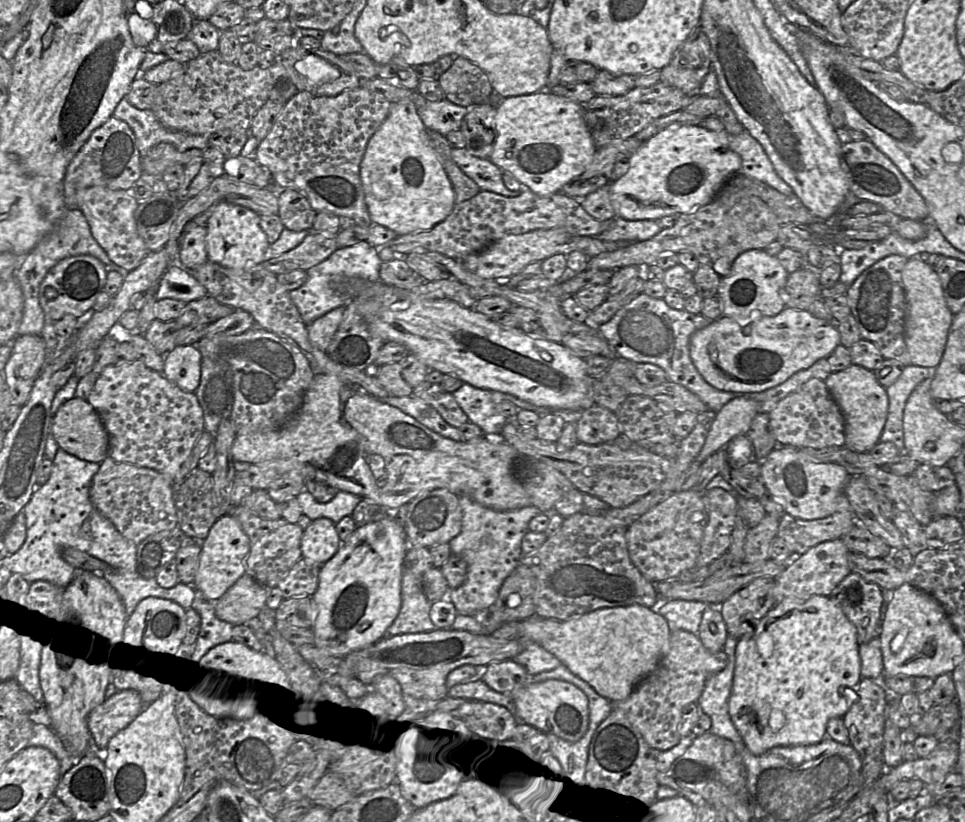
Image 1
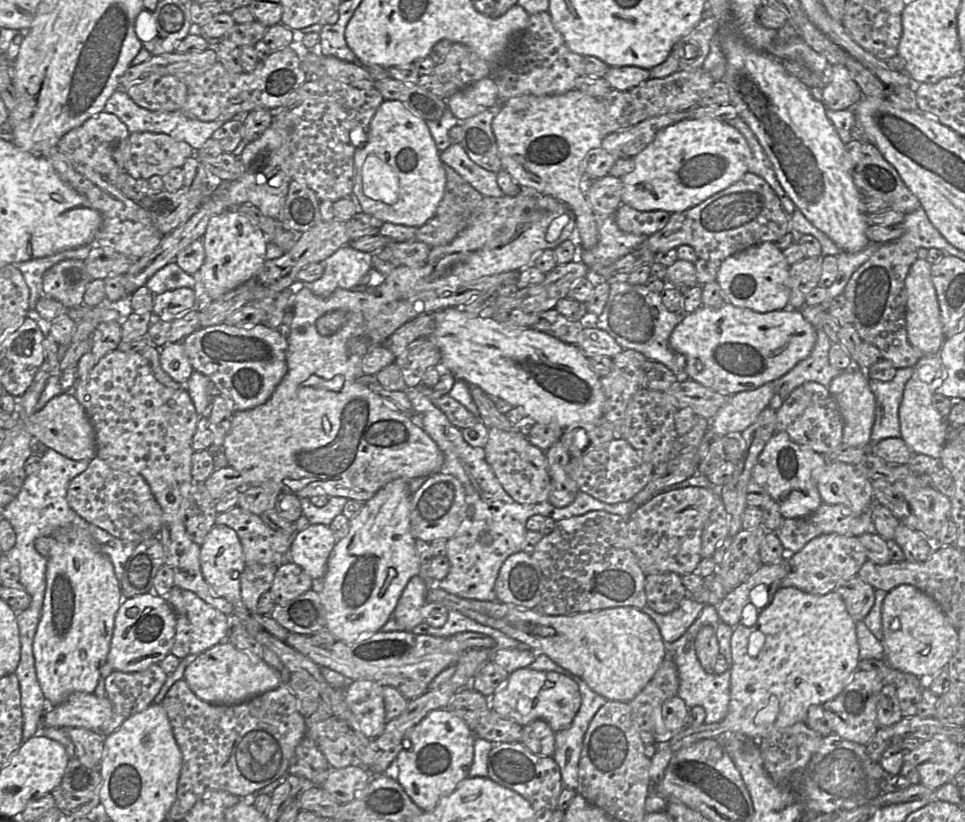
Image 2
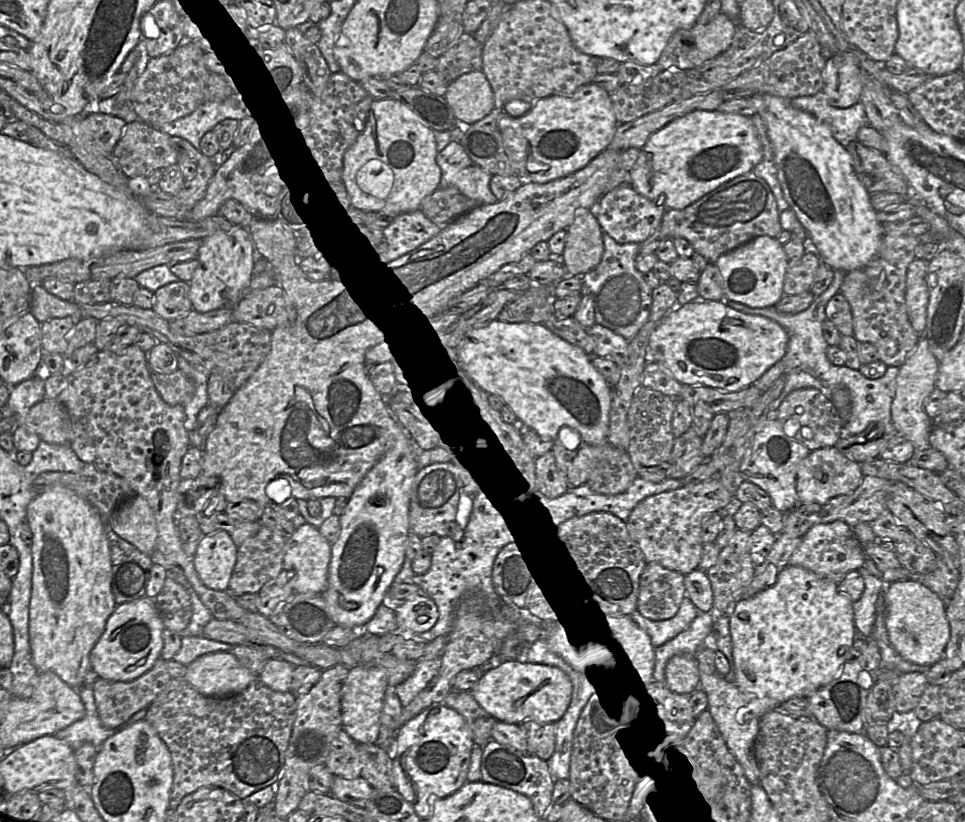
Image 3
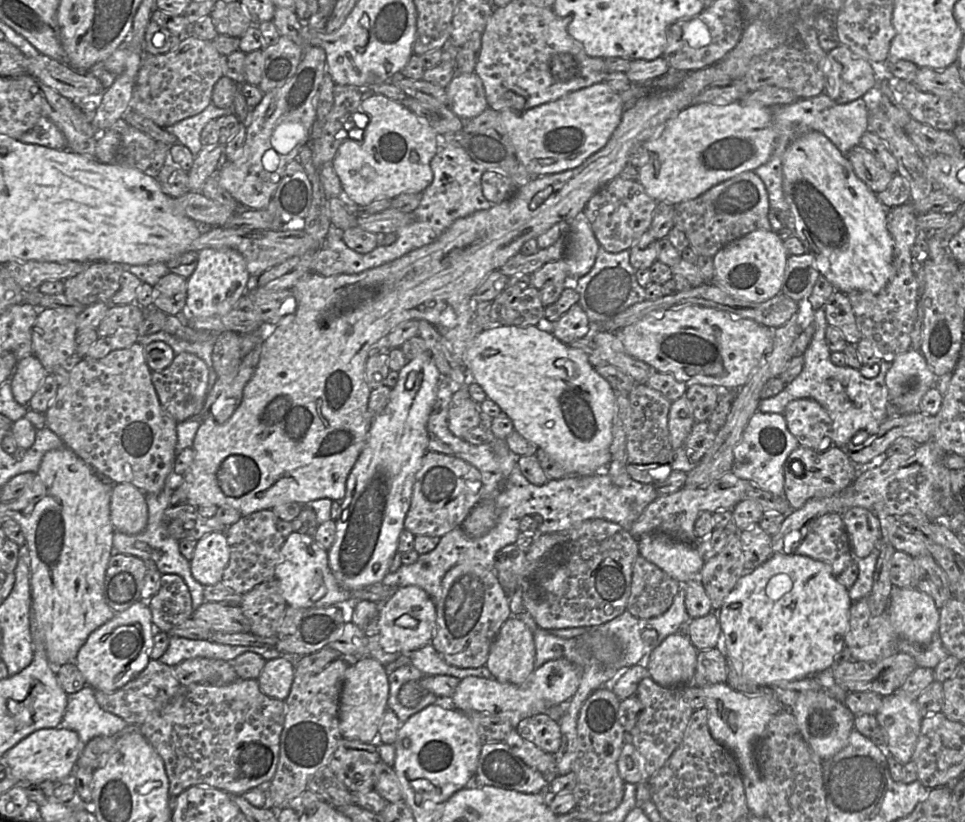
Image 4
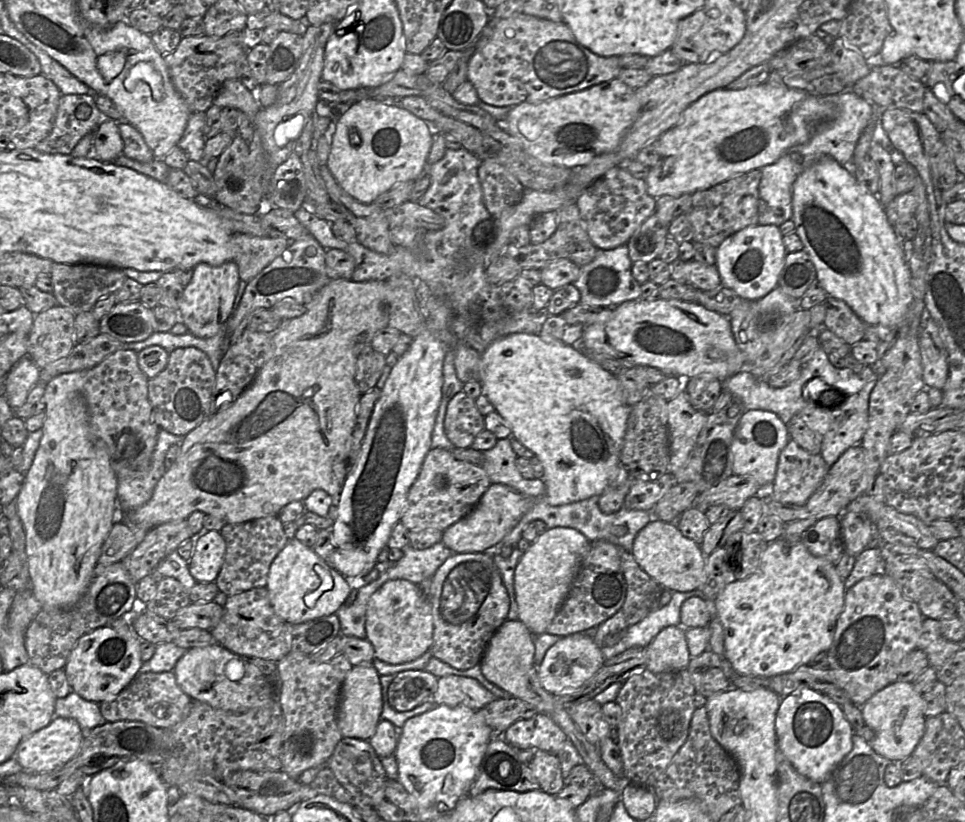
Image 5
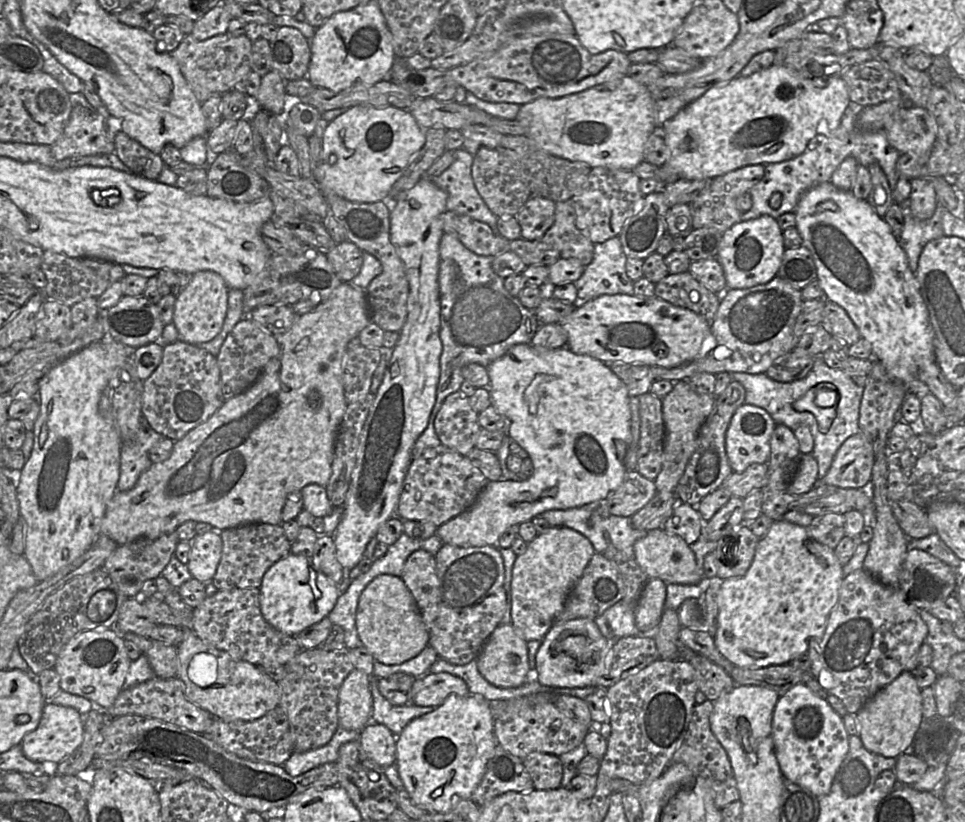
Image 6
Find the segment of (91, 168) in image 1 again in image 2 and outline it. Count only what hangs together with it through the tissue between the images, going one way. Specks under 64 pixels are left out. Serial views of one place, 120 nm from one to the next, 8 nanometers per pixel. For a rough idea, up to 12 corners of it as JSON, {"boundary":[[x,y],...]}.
{"boundary":[[102,111],[59,140],[71,160],[117,176],[129,159],[126,125]]}

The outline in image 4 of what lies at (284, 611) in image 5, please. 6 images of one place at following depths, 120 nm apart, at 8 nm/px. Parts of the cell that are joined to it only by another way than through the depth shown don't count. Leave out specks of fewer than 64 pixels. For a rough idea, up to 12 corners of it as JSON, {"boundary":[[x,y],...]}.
{"boundary":[[305,533],[281,547],[275,579],[288,606],[390,598],[387,585],[343,587],[328,551]]}

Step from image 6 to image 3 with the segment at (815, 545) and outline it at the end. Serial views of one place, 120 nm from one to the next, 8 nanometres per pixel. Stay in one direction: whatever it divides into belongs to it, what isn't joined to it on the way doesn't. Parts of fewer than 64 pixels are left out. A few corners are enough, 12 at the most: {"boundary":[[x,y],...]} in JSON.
{"boundary":[[790,564],[727,614],[759,720],[838,677],[856,638],[838,584]]}

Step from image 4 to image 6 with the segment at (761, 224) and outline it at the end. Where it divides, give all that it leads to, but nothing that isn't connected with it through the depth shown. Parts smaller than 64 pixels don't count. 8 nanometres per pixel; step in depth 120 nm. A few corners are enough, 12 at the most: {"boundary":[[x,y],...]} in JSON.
{"boundary":[[765,165],[743,166],[708,181],[689,203],[693,228],[723,233],[740,222],[739,196]]}

